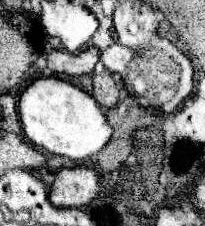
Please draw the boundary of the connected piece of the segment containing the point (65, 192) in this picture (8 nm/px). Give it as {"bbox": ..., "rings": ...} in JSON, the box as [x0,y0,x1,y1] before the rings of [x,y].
{"bbox":[49,165,99,207],"rings":[[[77,165],[59,169],[49,191],[49,201],[55,207],[85,207],[99,195],[99,179],[91,167]]]}

